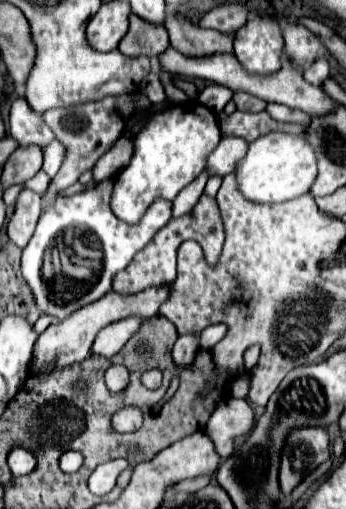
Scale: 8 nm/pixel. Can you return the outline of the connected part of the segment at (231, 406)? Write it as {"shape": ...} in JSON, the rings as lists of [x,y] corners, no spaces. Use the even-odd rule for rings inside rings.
{"shape":[[[224,398],[216,412],[206,424],[206,434],[214,440],[216,452],[220,456],[230,456],[234,450],[234,438],[250,432],[254,424],[254,412],[250,404],[242,398]]]}

